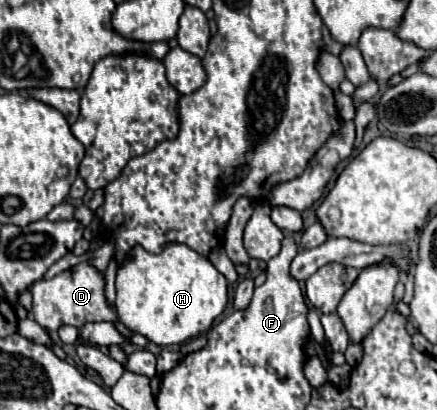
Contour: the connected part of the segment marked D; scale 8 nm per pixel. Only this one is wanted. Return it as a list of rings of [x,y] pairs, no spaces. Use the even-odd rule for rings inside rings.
[[[73,266],[69,272],[61,272],[55,278],[35,282],[33,314],[35,314],[35,320],[49,332],[57,330],[63,324],[71,324],[79,328],[85,322],[115,320],[115,308],[111,308],[103,296],[103,276],[93,266]]]

